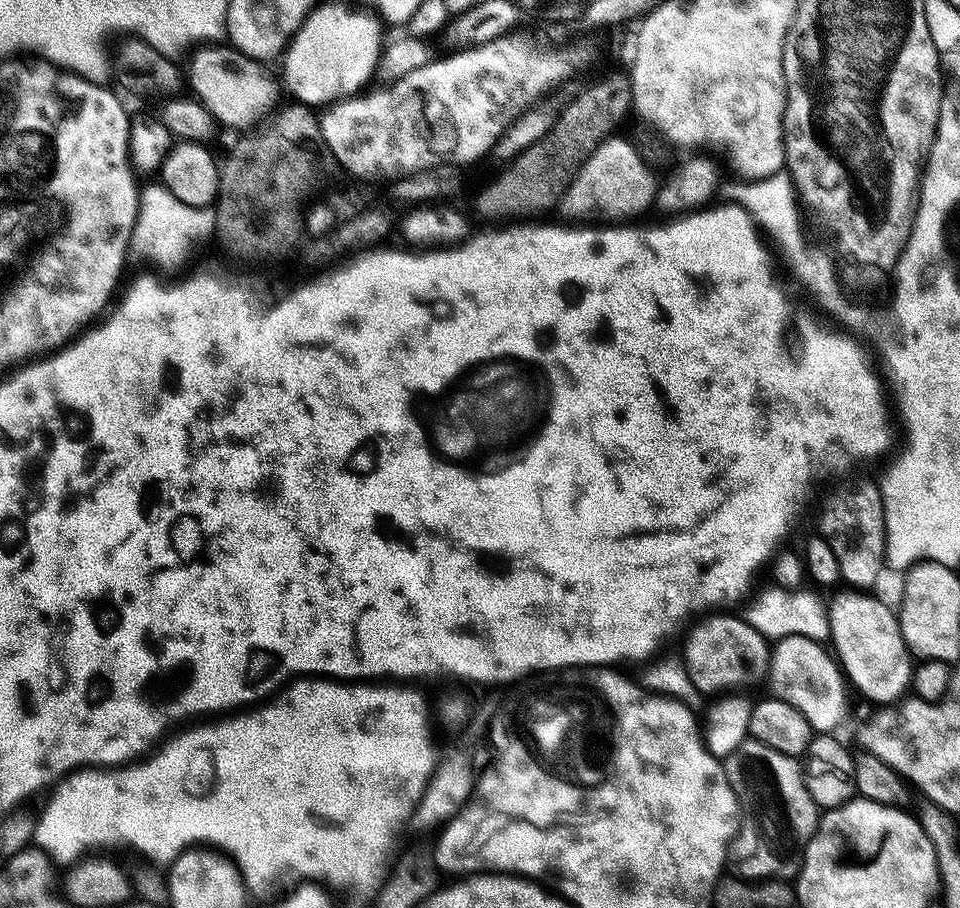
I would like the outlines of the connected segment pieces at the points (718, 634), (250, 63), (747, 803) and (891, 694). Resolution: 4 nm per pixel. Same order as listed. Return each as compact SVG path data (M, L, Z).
M712 614L709 620L704 620L701 624L696 624L692 628L692 633L689 634L688 637L684 640L684 656L682 655L682 663L686 671L688 671L688 677L690 678L690 682L694 682L694 686L700 691L701 694L708 694L708 692L714 692L712 694L721 693L723 690L744 690L747 684L756 684L765 679L768 674L768 670L770 667L770 644L767 639L763 636L762 633L759 633L758 630L754 628L754 626L747 623L744 618L741 618L739 615L736 616L716 616L720 614Z
M204 46L196 54L192 65L186 68L186 80L196 91L193 92L195 99L210 110L217 125L252 130L263 125L277 111L282 84L264 69L267 67L261 61L252 60L231 46Z
M747 738L722 763L740 807L736 839L728 850L731 871L742 880L791 881L800 871L804 851L822 815L806 790L801 761Z
M844 590L827 605L830 644L847 683L876 706L899 701L912 683L913 657L902 638L897 613L864 590Z

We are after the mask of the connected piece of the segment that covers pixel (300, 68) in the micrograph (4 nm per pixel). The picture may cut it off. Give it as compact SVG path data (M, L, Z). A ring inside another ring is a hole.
M320 2L305 18L282 56L282 84L292 94L293 101L309 106L331 106L357 95L363 89L360 87L373 79L382 51L382 24L375 15L363 11Z

